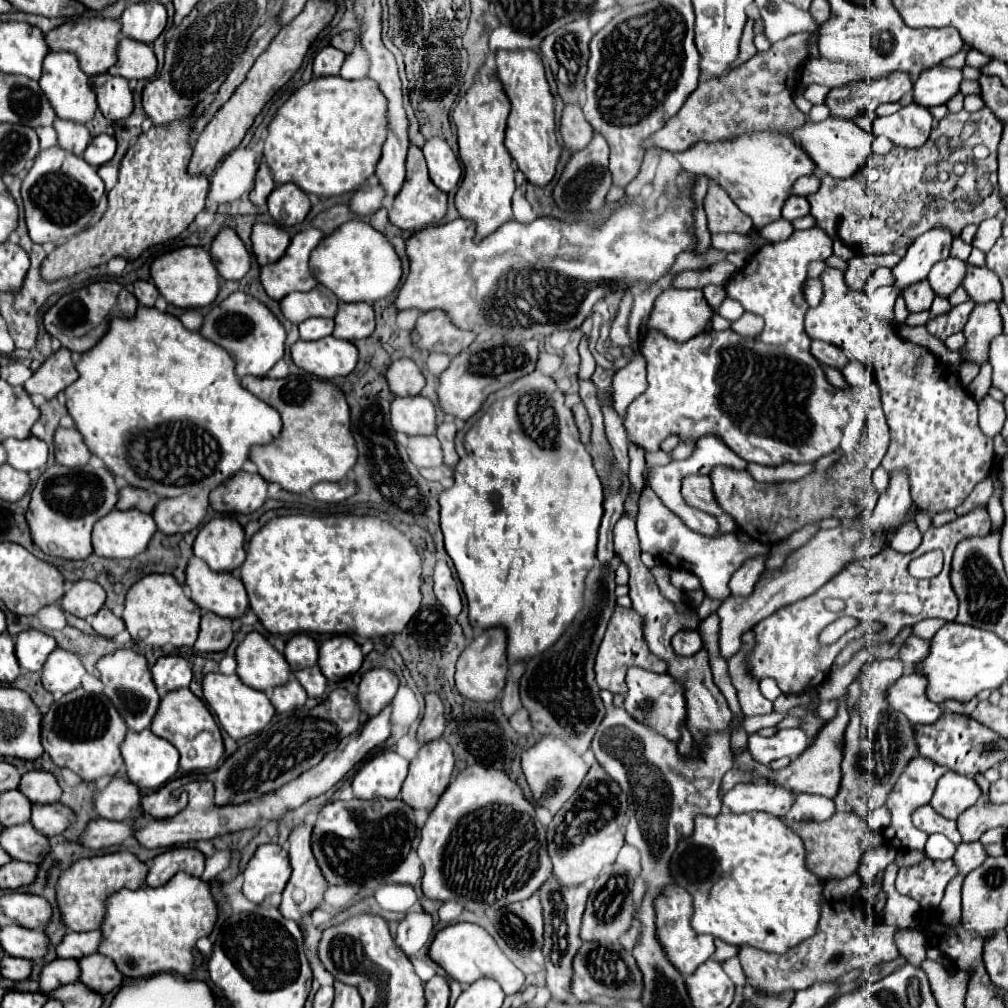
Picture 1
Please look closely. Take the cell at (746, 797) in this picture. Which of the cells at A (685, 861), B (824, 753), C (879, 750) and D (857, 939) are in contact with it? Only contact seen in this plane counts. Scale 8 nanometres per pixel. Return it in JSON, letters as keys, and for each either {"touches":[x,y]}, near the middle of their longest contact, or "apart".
{"A":{"touches":[750,811]},"B":{"touches":[770,781]},"C":"apart","D":"apart"}

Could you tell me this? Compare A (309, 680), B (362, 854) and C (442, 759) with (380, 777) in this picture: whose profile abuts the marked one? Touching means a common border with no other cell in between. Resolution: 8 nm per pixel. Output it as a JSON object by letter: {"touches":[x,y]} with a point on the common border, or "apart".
{"A":"apart","B":{"touches":[376,798]},"C":{"touches":[402,785]}}

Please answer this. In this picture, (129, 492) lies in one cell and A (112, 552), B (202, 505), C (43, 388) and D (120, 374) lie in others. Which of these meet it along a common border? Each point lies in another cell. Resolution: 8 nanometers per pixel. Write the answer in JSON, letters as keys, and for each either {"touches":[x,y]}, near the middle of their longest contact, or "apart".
{"A":{"touches":[133,508]},"B":{"touches":[154,505]},"C":"apart","D":{"touches":[143,488]}}

